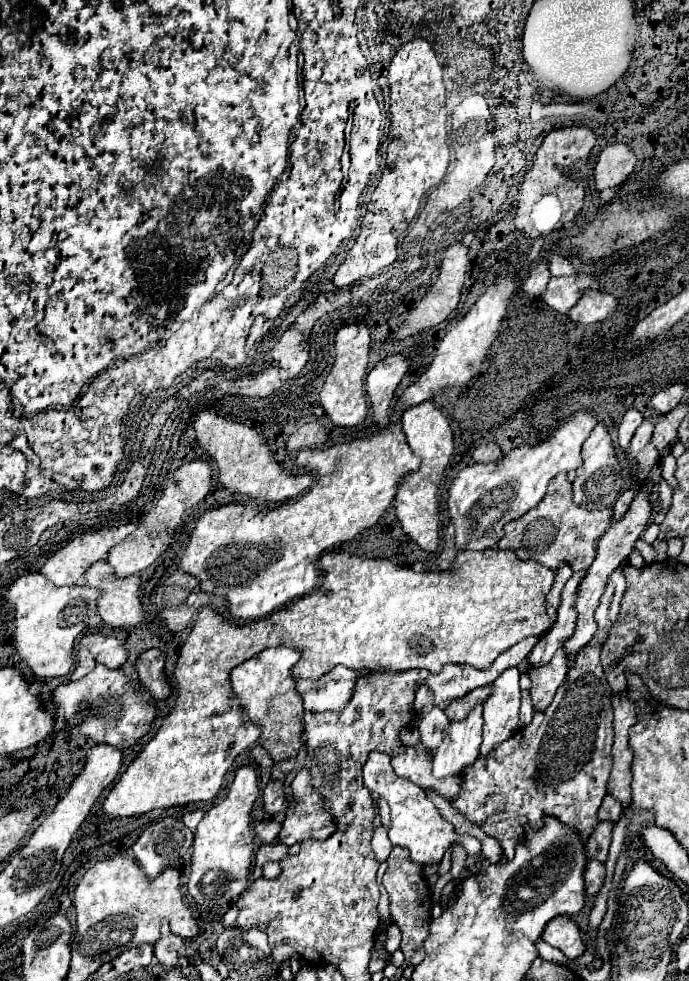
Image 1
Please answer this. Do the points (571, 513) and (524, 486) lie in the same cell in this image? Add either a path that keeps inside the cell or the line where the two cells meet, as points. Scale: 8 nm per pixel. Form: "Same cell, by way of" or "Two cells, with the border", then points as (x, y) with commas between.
Two cells, with the border (508, 523), (517, 520), (520, 516), (526, 514), (528, 510), (535, 508), (546, 495), (550, 480), (555, 478), (560, 472), (567, 473)

